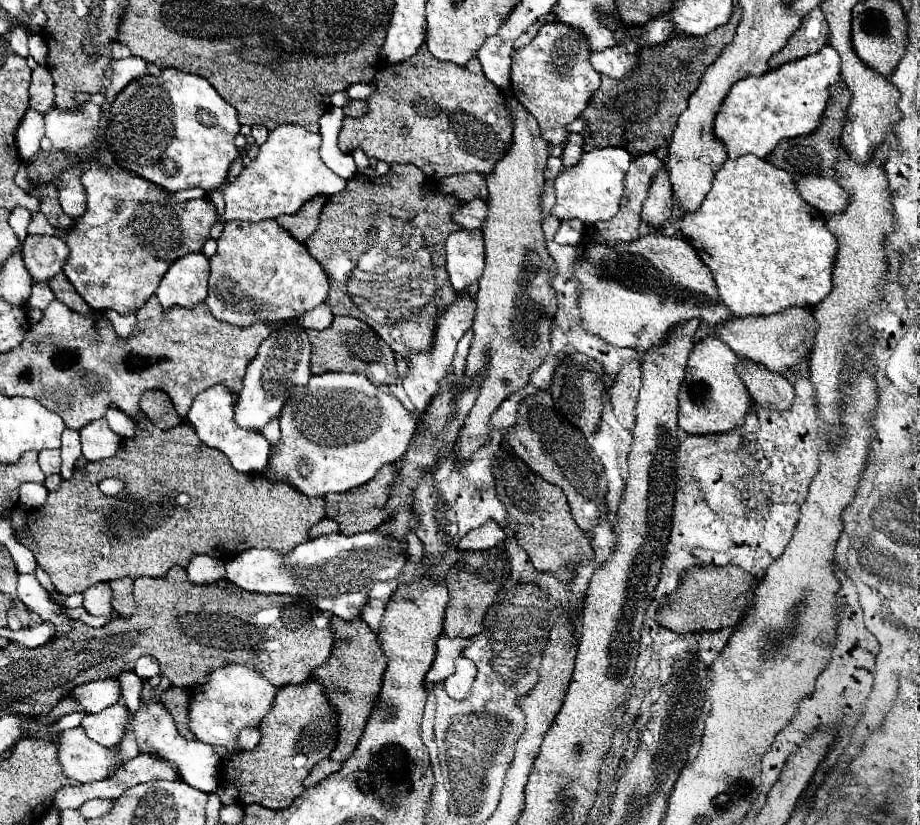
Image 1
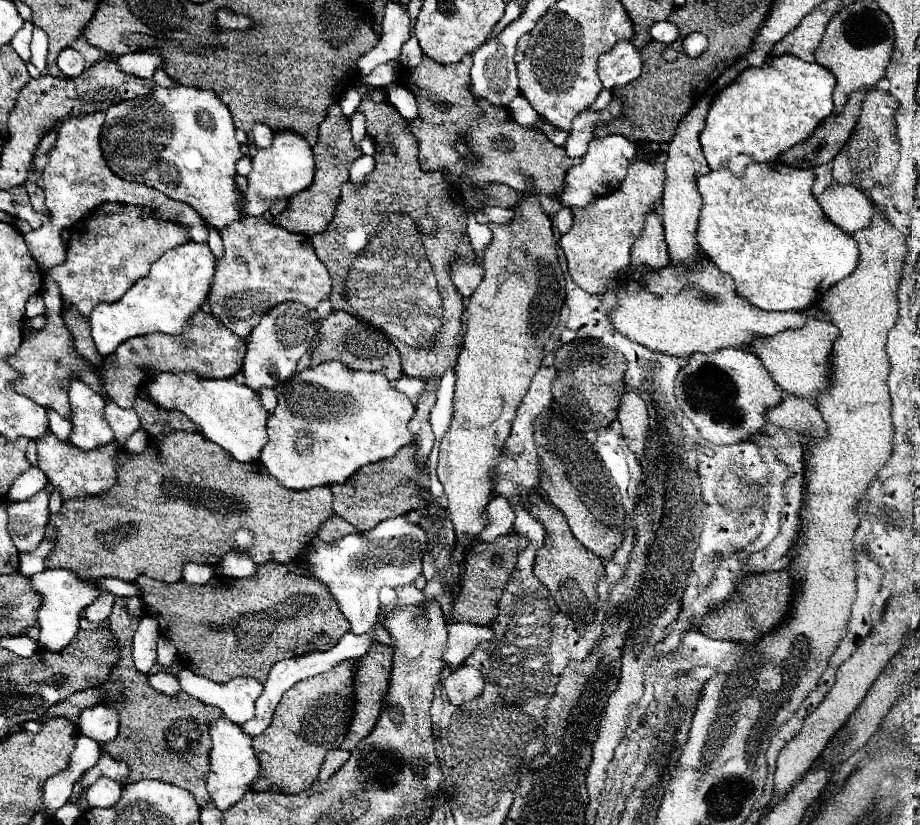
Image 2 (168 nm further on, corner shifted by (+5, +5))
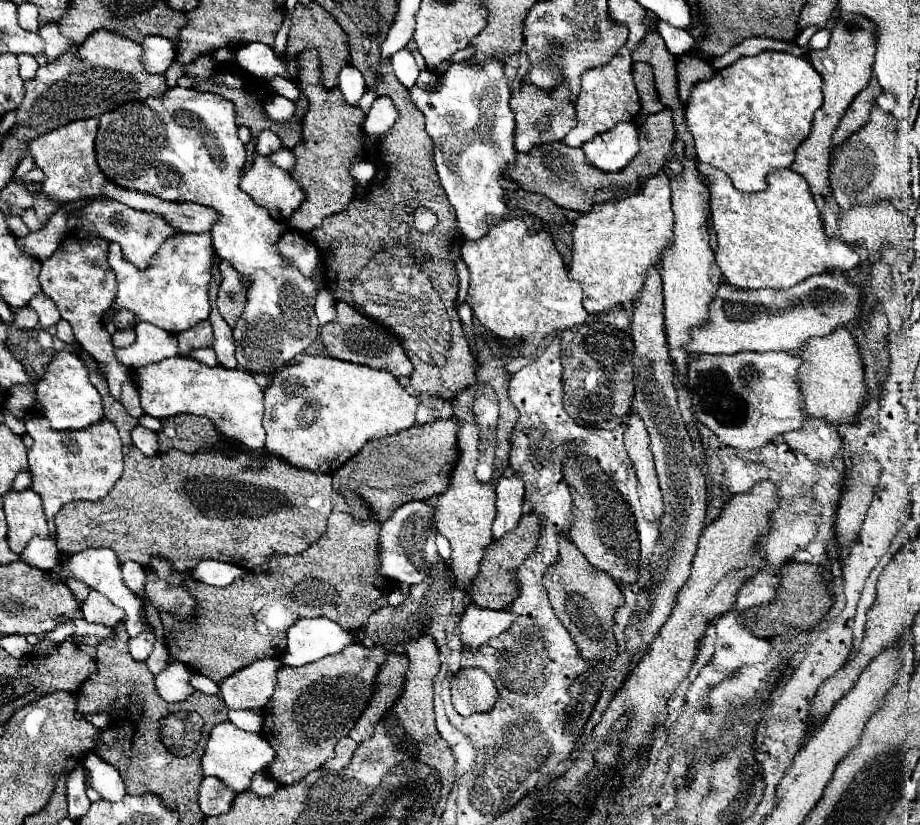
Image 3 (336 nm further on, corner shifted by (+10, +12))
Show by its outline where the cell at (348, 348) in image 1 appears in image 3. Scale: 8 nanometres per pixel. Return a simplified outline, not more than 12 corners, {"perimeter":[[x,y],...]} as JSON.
{"perimeter":[[338,303],[322,327],[330,357],[408,377],[394,333]]}

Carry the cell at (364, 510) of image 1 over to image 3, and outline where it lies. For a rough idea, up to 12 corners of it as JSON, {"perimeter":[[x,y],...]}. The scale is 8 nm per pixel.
{"perimeter":[[458,421],[370,441],[334,473],[376,521],[450,485]]}

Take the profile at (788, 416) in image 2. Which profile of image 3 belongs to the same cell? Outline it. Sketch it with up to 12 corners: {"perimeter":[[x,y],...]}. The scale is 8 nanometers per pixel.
{"perimeter":[[808,417],[784,441],[812,463],[842,451],[834,425]]}

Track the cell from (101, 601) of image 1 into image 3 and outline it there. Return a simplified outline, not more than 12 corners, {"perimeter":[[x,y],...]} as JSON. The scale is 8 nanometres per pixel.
{"perimeter":[[98,591],[82,603],[88,623],[114,627],[126,621],[126,613]]}

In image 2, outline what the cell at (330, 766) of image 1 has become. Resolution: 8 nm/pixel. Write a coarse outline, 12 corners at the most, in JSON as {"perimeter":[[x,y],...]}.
{"perimeter":[[345,750],[327,752],[319,780],[327,780],[349,758]]}

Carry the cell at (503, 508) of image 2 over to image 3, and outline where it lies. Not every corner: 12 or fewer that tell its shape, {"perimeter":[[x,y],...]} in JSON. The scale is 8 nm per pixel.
{"perimeter":[[502,475],[496,483],[494,537],[518,525],[524,481]]}

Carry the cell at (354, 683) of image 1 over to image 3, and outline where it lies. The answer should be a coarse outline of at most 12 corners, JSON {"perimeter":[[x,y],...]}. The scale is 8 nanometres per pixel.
{"perimeter":[[388,653],[368,709],[348,733],[356,743],[402,695],[406,655]]}

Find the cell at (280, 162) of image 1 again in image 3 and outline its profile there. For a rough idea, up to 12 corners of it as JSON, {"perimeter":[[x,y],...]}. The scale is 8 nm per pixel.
{"perimeter":[[286,147],[272,153],[270,161],[290,171],[294,155]]}

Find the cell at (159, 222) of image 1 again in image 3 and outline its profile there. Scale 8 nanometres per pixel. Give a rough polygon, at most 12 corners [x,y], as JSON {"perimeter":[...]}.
{"perimeter":[[70,231],[42,261],[46,297],[82,349],[104,365],[120,401],[116,361],[102,315],[116,297],[108,241]]}

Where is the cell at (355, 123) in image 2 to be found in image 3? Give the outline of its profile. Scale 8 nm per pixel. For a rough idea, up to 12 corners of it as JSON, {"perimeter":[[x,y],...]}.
{"perimeter":[[346,65],[340,91],[346,103],[358,105],[366,91],[362,73]]}

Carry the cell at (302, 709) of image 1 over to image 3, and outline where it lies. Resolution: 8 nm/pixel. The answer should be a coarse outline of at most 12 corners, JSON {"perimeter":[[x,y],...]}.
{"perimeter":[[352,643],[278,669],[262,709],[282,785],[320,769],[388,651]]}

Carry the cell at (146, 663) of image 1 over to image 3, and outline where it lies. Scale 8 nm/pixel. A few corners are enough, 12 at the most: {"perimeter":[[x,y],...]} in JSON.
{"perimeter":[[152,631],[130,639],[130,655],[146,661],[154,647]]}

